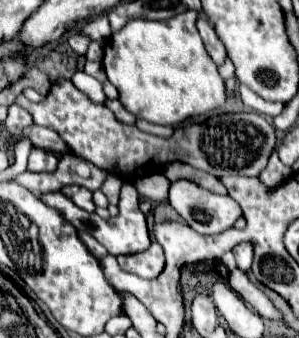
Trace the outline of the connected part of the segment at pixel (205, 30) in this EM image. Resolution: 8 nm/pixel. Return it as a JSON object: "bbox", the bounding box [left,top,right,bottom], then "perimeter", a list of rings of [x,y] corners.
{"bbox":[197,16,225,66],"perimeter":[[[201,16],[201,18],[197,20],[197,30],[199,30],[199,34],[201,34],[201,38],[203,38],[203,44],[205,44],[207,52],[209,52],[209,56],[213,58],[213,62],[221,66],[223,60],[225,60],[225,46],[223,46],[223,42],[217,38],[213,26]]]}

